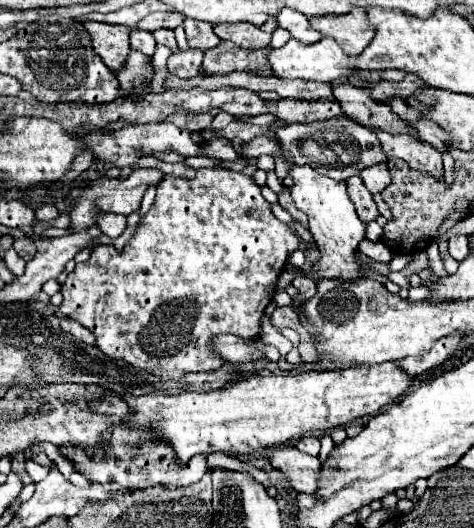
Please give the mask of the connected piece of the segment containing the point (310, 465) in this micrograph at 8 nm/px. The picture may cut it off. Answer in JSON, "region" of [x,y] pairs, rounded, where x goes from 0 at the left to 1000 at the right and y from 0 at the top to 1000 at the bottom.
{"region":[[[591,845],[578,852],[557,852],[553,860],[578,890],[591,890],[616,913],[624,932],[662,936],[675,894],[675,871],[667,864],[641,860],[620,845]]]}

